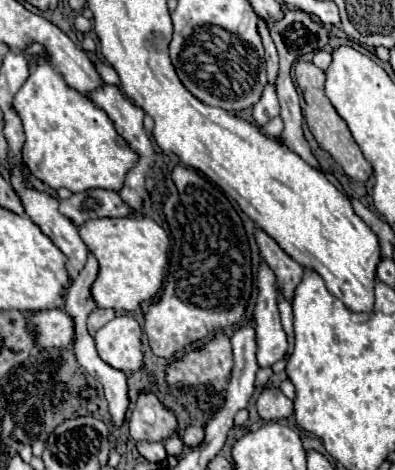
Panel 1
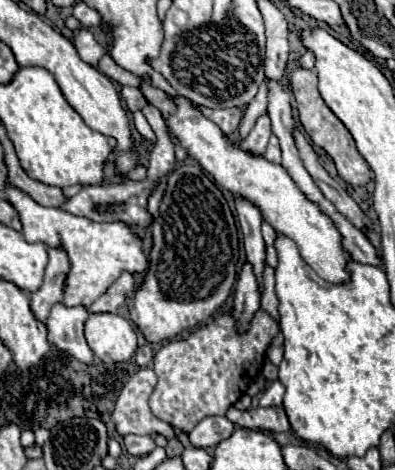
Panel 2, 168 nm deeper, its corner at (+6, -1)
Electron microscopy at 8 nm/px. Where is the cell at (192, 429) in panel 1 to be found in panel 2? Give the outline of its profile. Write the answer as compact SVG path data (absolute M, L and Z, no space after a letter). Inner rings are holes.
M210 416L198 422L196 428L188 434L188 438L192 446L208 448L208 446L216 446L218 442L230 438L232 432L234 432L234 424L230 420L226 420L224 416Z

